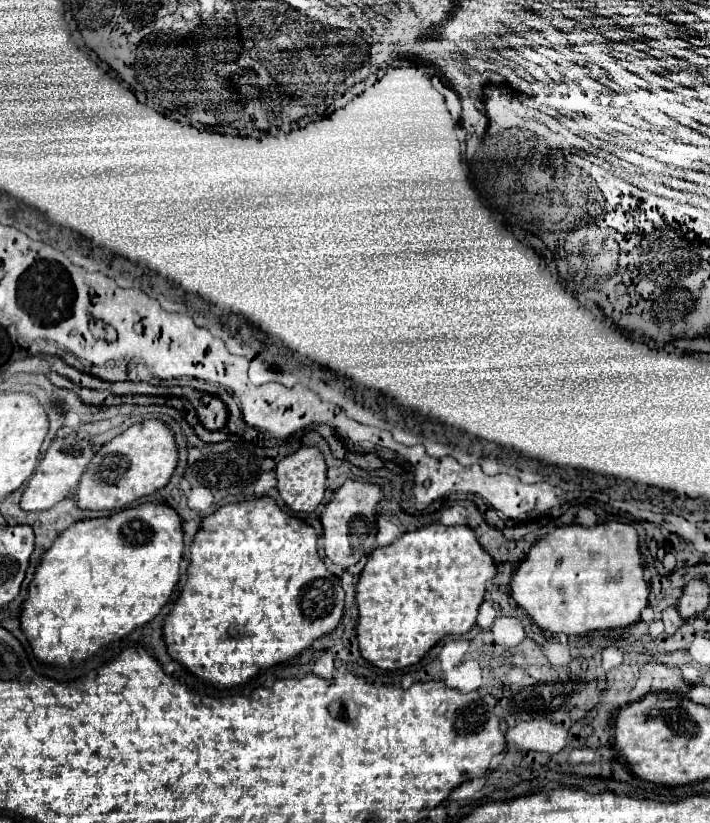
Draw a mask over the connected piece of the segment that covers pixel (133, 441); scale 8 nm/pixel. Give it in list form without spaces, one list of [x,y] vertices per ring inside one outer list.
[[[149,419],[137,423],[105,443],[89,461],[75,491],[75,505],[91,511],[119,511],[125,505],[147,497],[163,489],[177,467],[177,447],[173,431],[157,421]]]

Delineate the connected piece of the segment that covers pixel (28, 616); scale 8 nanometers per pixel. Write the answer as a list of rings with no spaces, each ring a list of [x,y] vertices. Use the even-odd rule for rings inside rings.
[[[143,503],[109,517],[79,521],[65,529],[55,539],[51,549],[43,553],[41,565],[29,583],[29,595],[21,607],[21,629],[33,649],[35,659],[55,667],[81,663],[87,657],[95,655],[101,647],[149,623],[169,601],[179,581],[181,559],[181,519],[165,503]]]

